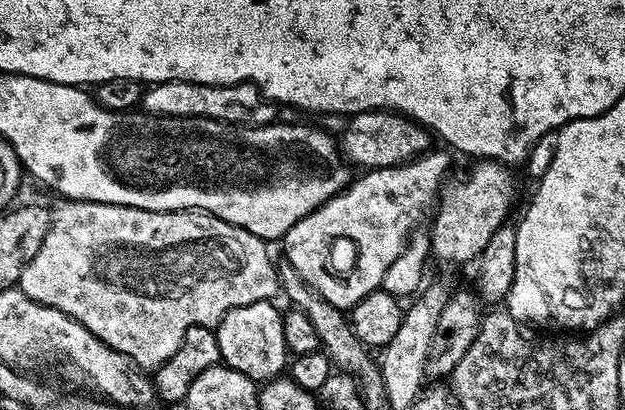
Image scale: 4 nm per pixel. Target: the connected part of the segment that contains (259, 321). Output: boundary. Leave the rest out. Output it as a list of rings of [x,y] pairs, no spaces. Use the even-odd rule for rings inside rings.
[[[259,301],[246,303],[246,307],[234,307],[215,326],[221,362],[234,371],[242,371],[242,375],[257,383],[275,381],[290,361],[286,338],[282,336],[284,313],[274,306],[272,301]]]

